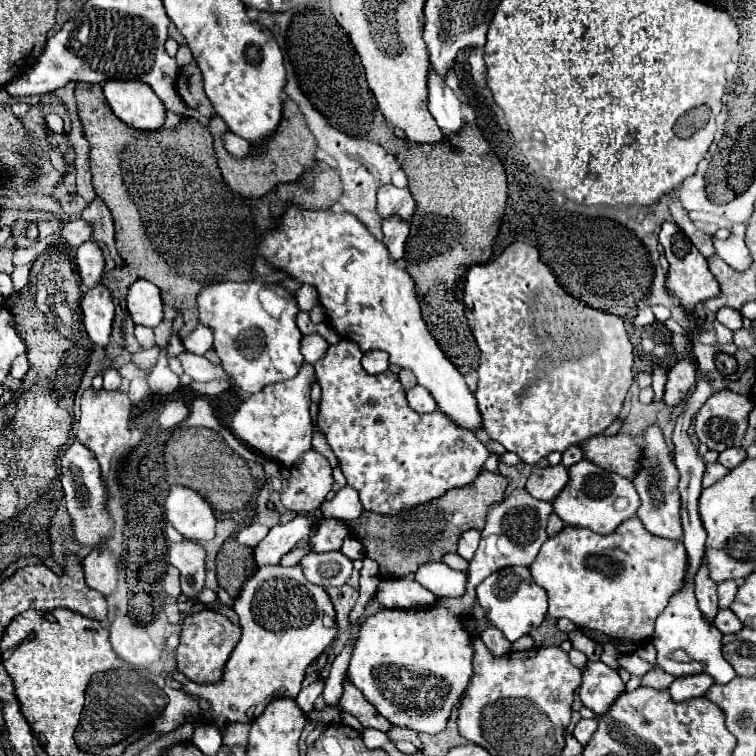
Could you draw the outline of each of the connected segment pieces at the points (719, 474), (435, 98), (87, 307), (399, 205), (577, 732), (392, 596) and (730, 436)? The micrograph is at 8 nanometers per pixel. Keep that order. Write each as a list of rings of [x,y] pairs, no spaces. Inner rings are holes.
[[[714,462],[714,464],[708,464],[706,466],[706,476],[704,476],[704,488],[708,488],[708,486],[712,486],[714,482],[718,482],[720,478],[724,478],[728,474],[728,470],[726,470],[726,466],[722,466],[722,464],[718,464],[718,462]]]
[[[430,70],[430,80],[428,80],[428,110],[434,116],[436,124],[442,128],[446,136],[454,136],[462,130],[461,104],[456,98],[456,94],[448,88],[448,84],[434,72]]]
[[[96,284],[86,290],[80,308],[84,314],[84,328],[90,340],[98,346],[106,346],[114,320],[114,304],[108,288],[104,284]]]
[[[382,184],[378,188],[378,214],[382,218],[390,214],[398,214],[404,220],[410,220],[414,214],[416,202],[408,188],[396,188],[392,184]]]
[[[592,718],[592,720],[580,720],[580,722],[576,724],[576,728],[574,728],[572,734],[574,734],[574,738],[576,738],[582,746],[586,746],[596,728],[598,728],[598,720],[596,720],[596,718]]]
[[[384,578],[374,592],[374,600],[384,608],[426,608],[436,598],[430,590],[422,588],[416,580]]]
[[[730,390],[713,394],[695,417],[695,434],[710,450],[722,452],[732,446],[742,446],[748,428],[752,402]],[[718,417],[718,422],[708,422]]]

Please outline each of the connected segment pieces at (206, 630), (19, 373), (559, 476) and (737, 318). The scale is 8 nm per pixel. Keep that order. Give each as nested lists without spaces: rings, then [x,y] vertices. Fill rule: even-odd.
[[[208,608],[188,614],[180,622],[180,626],[182,626],[182,632],[180,632],[180,646],[176,648],[176,658],[178,658],[176,668],[182,670],[184,676],[188,676],[194,682],[200,682],[200,684],[218,682],[222,678],[222,670],[228,656],[232,654],[234,646],[240,640],[240,626],[232,624],[220,612],[214,612]]]
[[[18,356],[18,358],[14,358],[14,362],[12,362],[10,376],[22,380],[22,376],[28,372],[28,368],[30,368],[30,366],[28,366],[28,358],[26,358],[26,356]]]
[[[562,464],[546,466],[546,468],[534,466],[526,482],[526,490],[530,496],[538,500],[552,502],[558,496],[558,492],[562,492],[566,482],[568,482],[568,468],[564,468]]]
[[[720,308],[720,310],[716,312],[716,316],[718,316],[718,322],[724,324],[726,328],[730,328],[730,330],[740,330],[740,328],[742,328],[742,316],[740,316],[738,310]]]

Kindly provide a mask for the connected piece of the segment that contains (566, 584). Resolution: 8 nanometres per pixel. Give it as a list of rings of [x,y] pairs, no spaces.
[[[640,518],[626,520],[618,532],[612,534],[596,534],[588,528],[566,526],[556,536],[548,538],[536,560],[530,566],[530,572],[538,584],[548,592],[548,614],[554,618],[568,618],[578,628],[598,630],[610,638],[632,640],[640,644],[642,640],[650,640],[654,634],[654,622],[668,606],[668,600],[682,590],[684,574],[688,572],[688,554],[682,542],[666,540],[646,532]]]

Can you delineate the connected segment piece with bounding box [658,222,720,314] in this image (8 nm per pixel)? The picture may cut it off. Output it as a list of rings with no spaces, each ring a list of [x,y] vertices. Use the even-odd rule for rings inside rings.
[[[662,222],[658,240],[660,240],[660,244],[664,246],[666,260],[670,262],[670,272],[668,272],[666,286],[668,286],[668,290],[670,290],[674,296],[680,298],[682,306],[684,306],[690,314],[694,312],[694,308],[696,308],[700,302],[718,296],[720,288],[718,288],[718,282],[714,280],[712,272],[708,270],[706,258],[696,250],[696,246],[686,238],[686,234],[684,234],[674,222]]]

